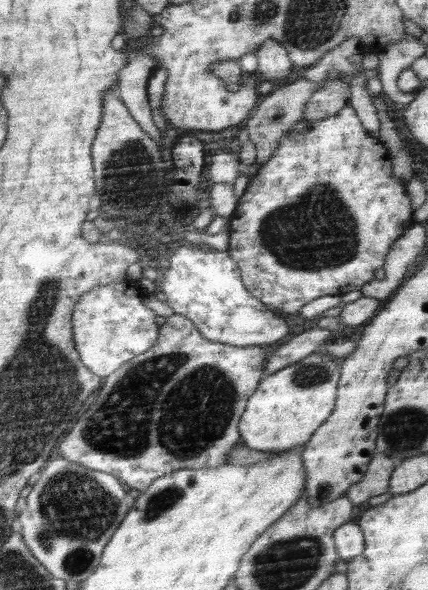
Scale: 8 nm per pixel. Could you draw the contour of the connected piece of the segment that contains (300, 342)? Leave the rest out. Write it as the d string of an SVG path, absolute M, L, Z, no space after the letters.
M314 327L311 330L304 331L295 338L292 338L286 344L275 348L270 359L266 361L266 366L262 369L262 377L270 376L310 354L320 351L323 343L330 338L330 331Z

